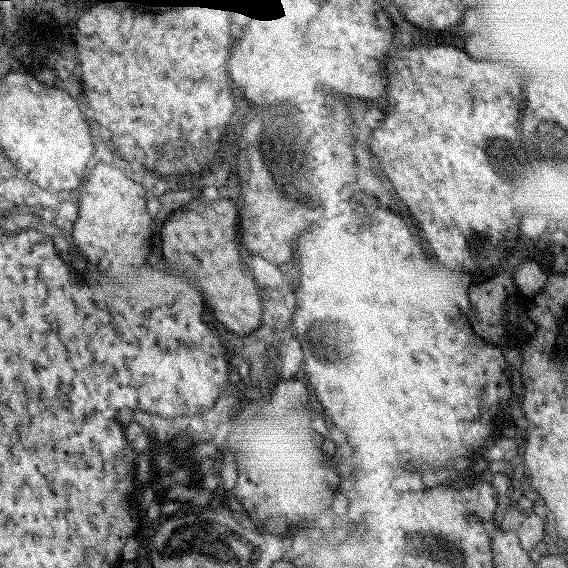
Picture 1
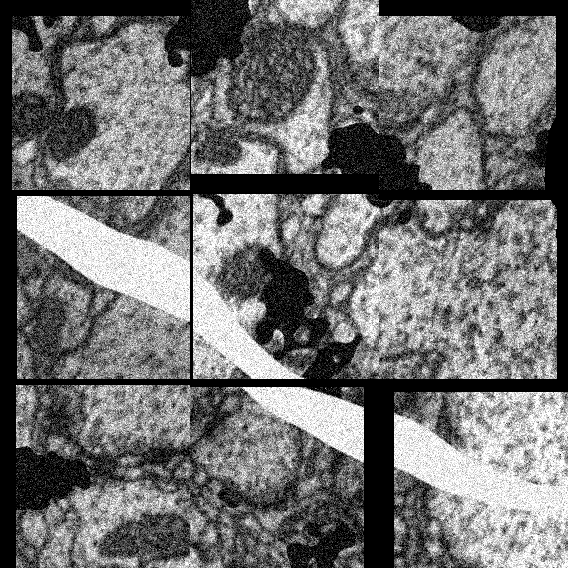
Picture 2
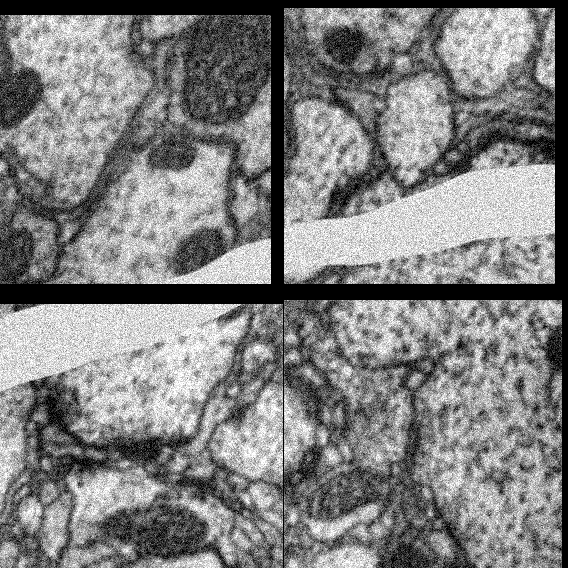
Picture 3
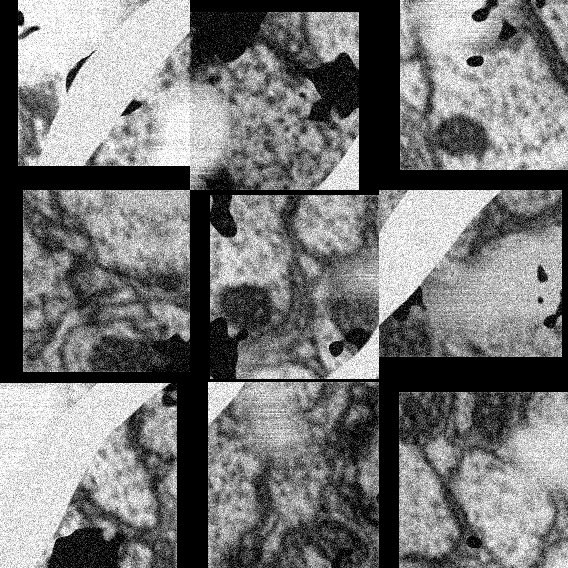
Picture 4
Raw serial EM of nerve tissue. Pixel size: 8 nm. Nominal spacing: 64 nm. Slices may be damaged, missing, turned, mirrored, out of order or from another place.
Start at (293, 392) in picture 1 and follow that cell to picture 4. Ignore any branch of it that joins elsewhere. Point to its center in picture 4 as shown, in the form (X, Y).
(39, 198)

